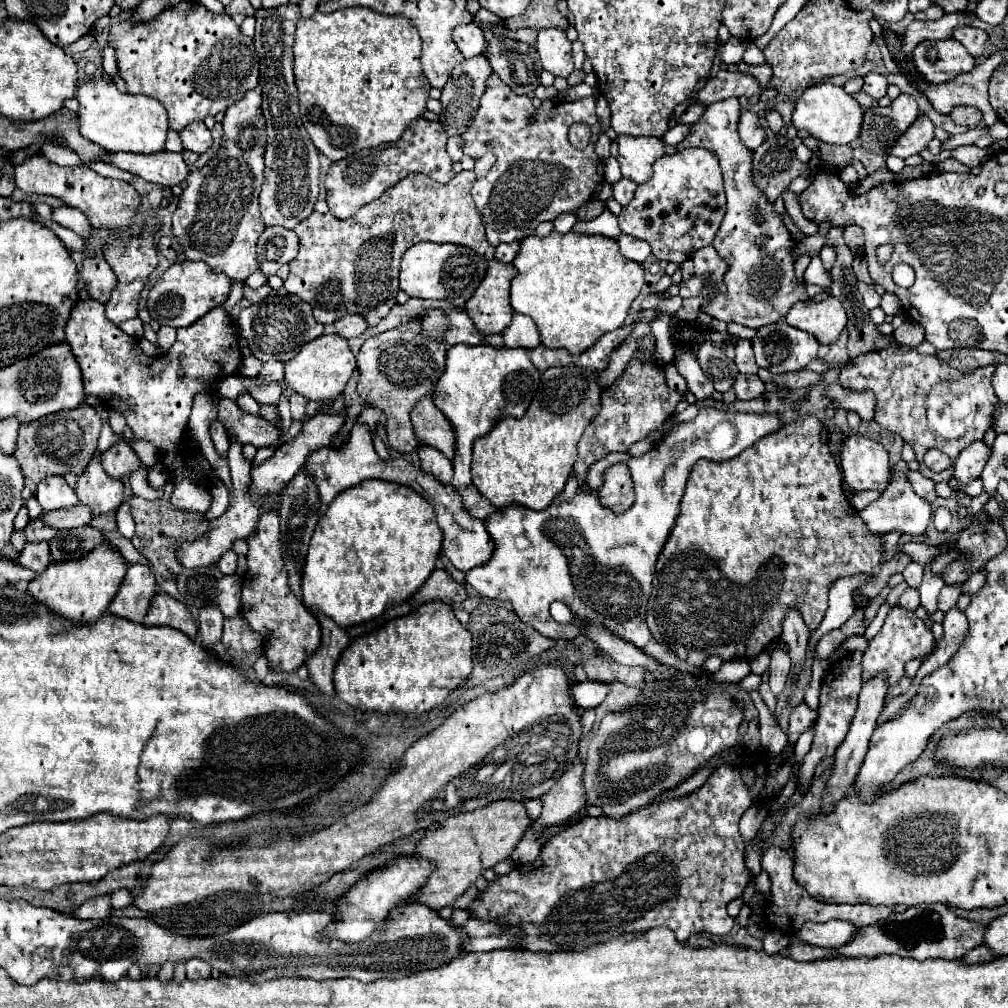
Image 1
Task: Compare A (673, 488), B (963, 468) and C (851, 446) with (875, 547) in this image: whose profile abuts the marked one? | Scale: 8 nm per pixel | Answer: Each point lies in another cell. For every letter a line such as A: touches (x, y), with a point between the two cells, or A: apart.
A: touches (666, 542)
B: apart
C: touches (840, 471)

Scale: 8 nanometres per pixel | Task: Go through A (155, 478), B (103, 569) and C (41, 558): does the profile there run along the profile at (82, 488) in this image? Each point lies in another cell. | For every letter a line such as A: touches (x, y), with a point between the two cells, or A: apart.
A: apart
B: apart
C: apart

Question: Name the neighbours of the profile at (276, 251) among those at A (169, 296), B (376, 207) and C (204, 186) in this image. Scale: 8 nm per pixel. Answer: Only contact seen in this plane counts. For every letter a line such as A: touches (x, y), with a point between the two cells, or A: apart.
A: apart
B: touches (299, 245)
C: touches (256, 246)

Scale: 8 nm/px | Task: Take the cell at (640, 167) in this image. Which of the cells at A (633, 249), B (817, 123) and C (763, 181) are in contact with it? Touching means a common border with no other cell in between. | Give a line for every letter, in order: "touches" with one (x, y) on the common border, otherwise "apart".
A: apart
B: apart
C: apart

